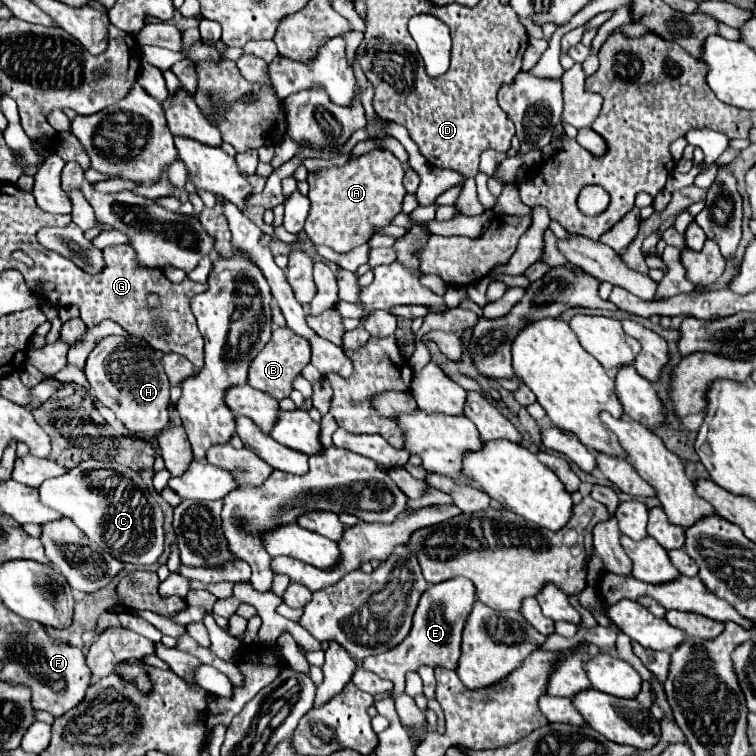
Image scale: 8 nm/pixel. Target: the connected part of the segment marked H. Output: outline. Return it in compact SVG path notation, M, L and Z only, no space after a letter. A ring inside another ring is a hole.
M105 337L89 353L85 377L95 397L135 433L157 433L169 423L169 381L161 371L159 353L139 337Z

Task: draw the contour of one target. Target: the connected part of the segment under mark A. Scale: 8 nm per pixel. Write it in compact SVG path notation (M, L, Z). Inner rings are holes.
M375 149L359 159L347 161L343 167L331 167L321 173L309 173L309 201L311 211L305 223L305 233L319 247L327 245L339 253L351 251L369 241L373 227L389 225L391 219L401 213L401 203L405 197L403 187L403 163L385 149ZM319 181L325 191L319 191Z

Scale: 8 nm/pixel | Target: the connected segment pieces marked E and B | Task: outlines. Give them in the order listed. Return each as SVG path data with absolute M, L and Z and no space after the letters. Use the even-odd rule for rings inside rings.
M455 577L437 585L431 585L419 601L419 607L413 615L413 627L397 647L391 647L389 651L377 655L377 657L365 657L363 659L363 669L379 675L381 679L393 681L394 688L390 698L395 698L405 691L405 673L407 671L417 671L421 665L431 665L431 667L445 667L445 669L455 669L457 659L459 659L459 645L461 645L461 631L467 621L467 615L475 603L475 587L469 583L465 577Z
M280 327L272 332L269 343L251 361L247 383L255 389L261 389L261 391L269 393L277 401L280 401L285 397L289 397L294 379L299 376L301 369L309 363L309 359L311 359L309 343L305 343L305 339L295 335L288 327Z

